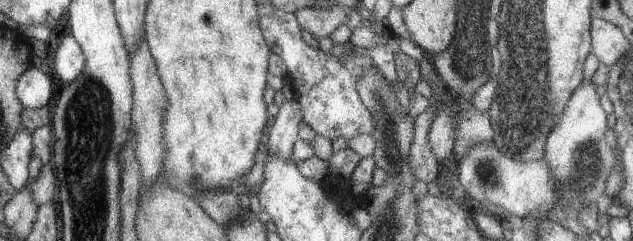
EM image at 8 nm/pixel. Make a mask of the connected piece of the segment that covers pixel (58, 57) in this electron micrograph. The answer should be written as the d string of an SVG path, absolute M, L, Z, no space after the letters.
M67 31L63 32L63 35L59 48L54 54L52 68L54 68L54 77L58 81L70 83L81 74L84 60L74 38Z

